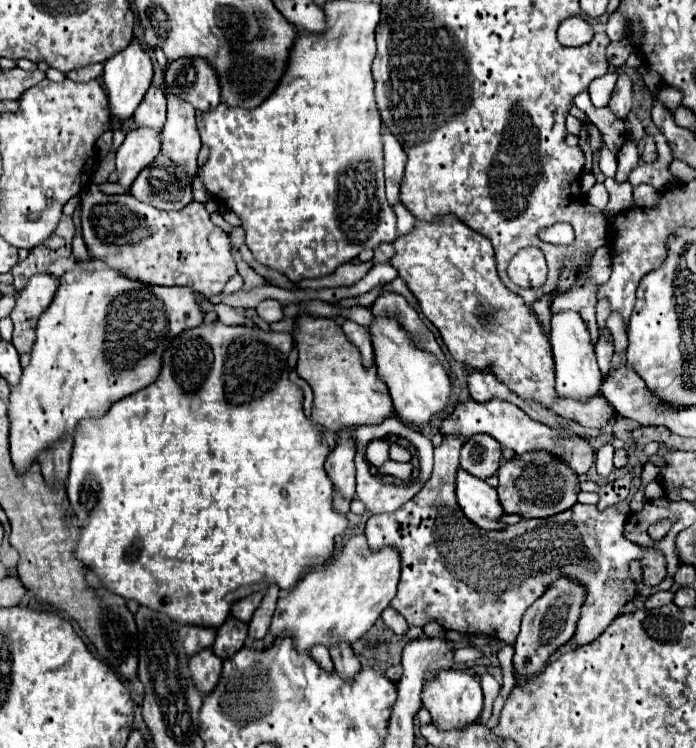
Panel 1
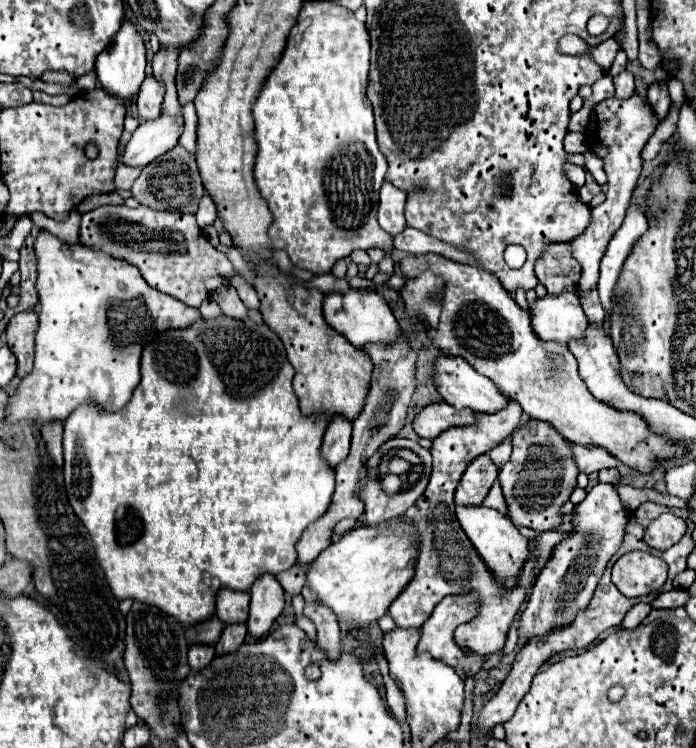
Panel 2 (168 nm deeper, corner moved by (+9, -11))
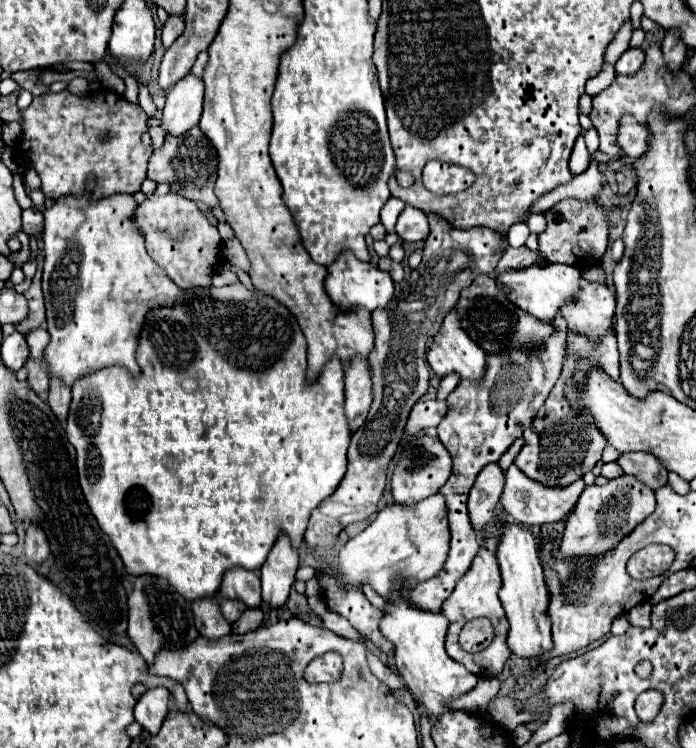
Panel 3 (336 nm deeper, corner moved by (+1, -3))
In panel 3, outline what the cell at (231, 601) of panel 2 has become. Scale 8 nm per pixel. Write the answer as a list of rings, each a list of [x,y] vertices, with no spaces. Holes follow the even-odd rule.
[[[231,568],[225,572],[219,590],[225,598],[243,600],[251,608],[259,608],[261,604],[261,580],[257,572],[247,572],[245,568]]]

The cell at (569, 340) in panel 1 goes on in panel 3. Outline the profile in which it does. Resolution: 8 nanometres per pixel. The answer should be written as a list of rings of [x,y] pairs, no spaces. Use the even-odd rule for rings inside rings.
[[[545,264],[545,266],[521,268],[521,270],[507,270],[507,272],[497,274],[495,280],[497,278],[503,284],[503,288],[507,288],[507,296],[511,296],[511,302],[517,308],[529,312],[541,322],[551,322],[555,314],[559,312],[561,304],[577,296],[581,272],[579,268],[571,268],[567,264]]]

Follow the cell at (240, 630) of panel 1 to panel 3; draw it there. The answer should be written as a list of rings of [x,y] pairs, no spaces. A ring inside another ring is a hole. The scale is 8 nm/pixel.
[[[247,608],[241,618],[233,624],[233,634],[247,634],[257,630],[263,624],[263,610],[261,608]]]

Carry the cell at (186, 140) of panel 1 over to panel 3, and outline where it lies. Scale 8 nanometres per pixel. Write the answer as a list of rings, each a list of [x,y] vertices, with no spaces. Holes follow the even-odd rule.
[[[169,16],[167,22],[163,24],[163,46],[169,48],[185,30],[185,22],[183,16]]]

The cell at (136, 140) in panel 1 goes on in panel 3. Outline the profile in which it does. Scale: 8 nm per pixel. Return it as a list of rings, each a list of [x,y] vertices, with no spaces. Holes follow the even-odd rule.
[[[187,74],[167,92],[161,126],[167,130],[167,134],[181,136],[199,124],[201,106],[203,106],[203,80],[193,74]]]

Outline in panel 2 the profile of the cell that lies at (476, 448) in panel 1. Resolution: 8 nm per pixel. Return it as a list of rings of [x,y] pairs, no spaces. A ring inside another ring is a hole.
[[[487,454],[471,460],[471,464],[467,466],[467,470],[463,472],[463,476],[457,484],[455,502],[463,504],[463,506],[481,504],[483,498],[487,496],[489,488],[497,480],[497,472],[499,472],[497,466],[491,462],[491,458]]]

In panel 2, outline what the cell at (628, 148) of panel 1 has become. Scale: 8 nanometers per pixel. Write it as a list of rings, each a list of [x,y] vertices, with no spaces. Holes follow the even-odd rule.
[[[633,94],[629,100],[607,98],[607,100],[599,102],[591,112],[591,120],[589,120],[585,134],[587,134],[587,138],[591,138],[589,148],[593,148],[593,152],[605,164],[605,172],[607,172],[605,196],[607,196],[607,200],[591,210],[591,224],[589,224],[587,232],[583,232],[575,240],[571,240],[571,254],[581,264],[581,278],[577,284],[579,298],[587,296],[587,292],[591,292],[597,286],[599,260],[601,260],[609,240],[613,238],[613,234],[617,232],[617,228],[621,226],[621,222],[625,218],[625,210],[629,206],[629,200],[635,190],[635,184],[637,184],[637,178],[641,172],[641,164],[643,164],[641,150],[643,150],[645,142],[649,140],[649,136],[655,132],[655,128],[657,128],[657,118],[653,116],[651,106],[647,102],[643,102],[637,94]]]

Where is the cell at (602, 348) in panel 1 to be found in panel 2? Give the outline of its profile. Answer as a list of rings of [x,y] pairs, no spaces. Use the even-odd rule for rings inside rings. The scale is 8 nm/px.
[[[591,290],[591,294],[589,294],[583,302],[585,302],[585,304],[581,304],[581,306],[583,306],[585,316],[589,318],[589,322],[595,324],[595,328],[601,328],[601,324],[605,322],[605,310],[601,308],[601,302],[599,302],[599,294],[597,294],[597,290]]]

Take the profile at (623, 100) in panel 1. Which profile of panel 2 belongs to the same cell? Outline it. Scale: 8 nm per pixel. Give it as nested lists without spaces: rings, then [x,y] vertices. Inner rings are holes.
[[[621,72],[619,76],[613,78],[613,84],[615,84],[615,98],[617,100],[627,100],[633,96],[635,92],[635,82],[633,82],[633,74],[631,72]]]

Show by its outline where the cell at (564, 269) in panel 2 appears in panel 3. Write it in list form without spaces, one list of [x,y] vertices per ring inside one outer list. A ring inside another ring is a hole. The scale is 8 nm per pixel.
[[[565,198],[545,212],[545,220],[547,228],[543,234],[539,234],[539,252],[549,262],[561,262],[583,268],[595,260],[600,260],[605,254],[609,241],[609,218],[605,206],[595,198]]]

